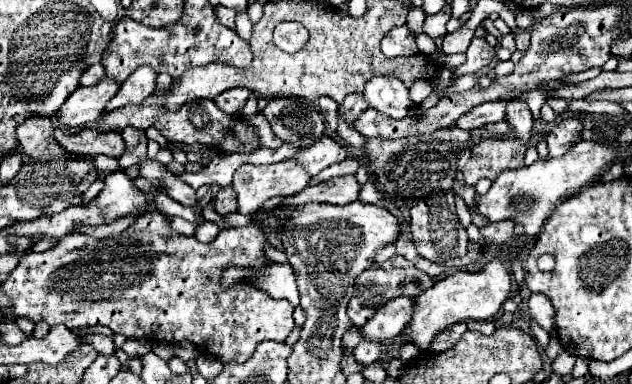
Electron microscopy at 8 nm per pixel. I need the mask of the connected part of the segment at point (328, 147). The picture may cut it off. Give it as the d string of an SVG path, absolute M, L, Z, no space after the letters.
M323 135L321 139L317 139L317 143L301 149L293 159L299 165L303 165L305 171L313 177L319 171L323 171L325 167L329 167L333 163L341 163L343 159L347 159L347 149L343 145L339 145L337 141L333 141L331 137Z

